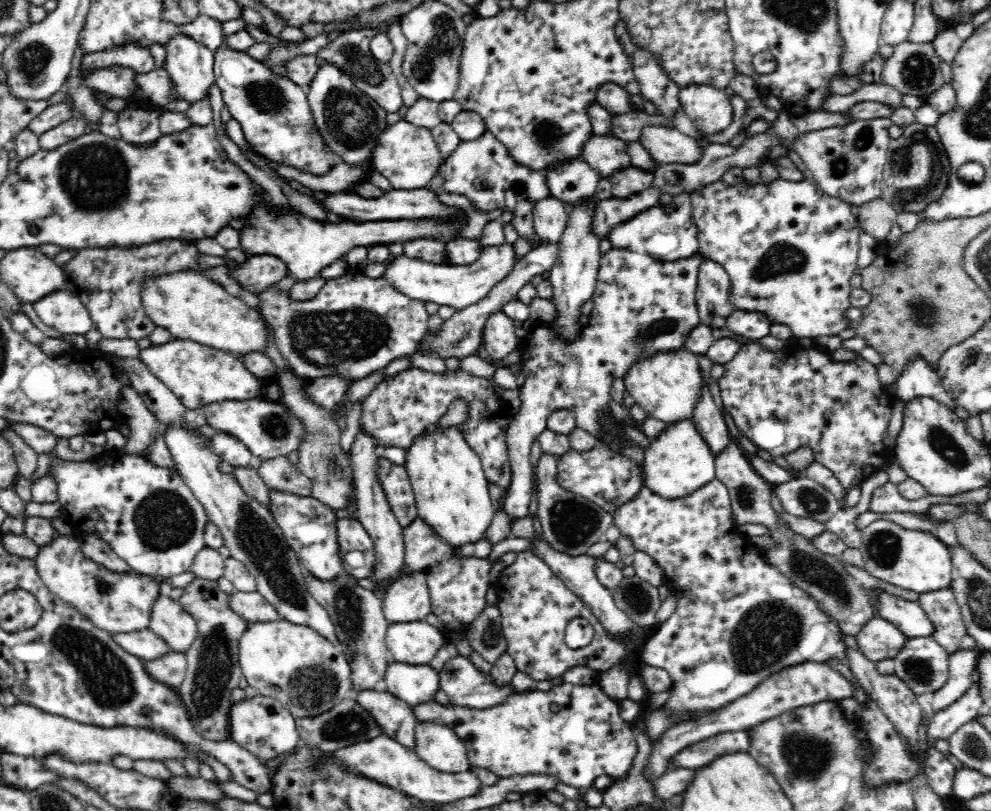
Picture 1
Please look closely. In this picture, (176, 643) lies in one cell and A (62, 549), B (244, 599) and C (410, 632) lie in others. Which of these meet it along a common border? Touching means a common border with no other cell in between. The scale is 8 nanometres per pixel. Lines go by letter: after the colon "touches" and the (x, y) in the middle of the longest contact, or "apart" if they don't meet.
A: touches (151, 609)
B: apart
C: apart

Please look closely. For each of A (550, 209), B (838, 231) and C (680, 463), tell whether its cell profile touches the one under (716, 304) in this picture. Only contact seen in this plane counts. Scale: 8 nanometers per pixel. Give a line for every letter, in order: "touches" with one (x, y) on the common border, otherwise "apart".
A: apart
B: touches (722, 265)
C: apart

